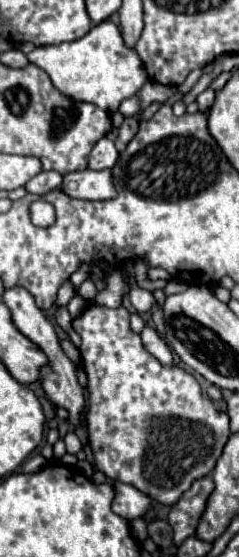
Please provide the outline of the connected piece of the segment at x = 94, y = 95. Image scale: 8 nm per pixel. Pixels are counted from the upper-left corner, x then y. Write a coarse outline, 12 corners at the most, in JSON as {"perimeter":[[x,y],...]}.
{"perimeter":[[110,20],[28,60],[110,114],[148,80]]}

